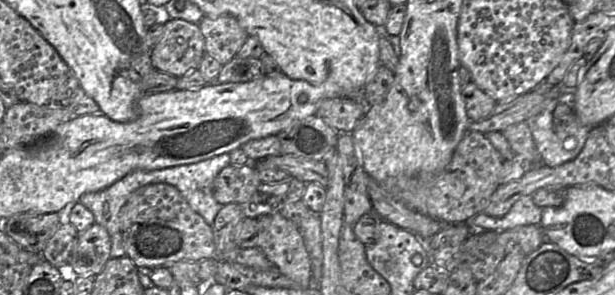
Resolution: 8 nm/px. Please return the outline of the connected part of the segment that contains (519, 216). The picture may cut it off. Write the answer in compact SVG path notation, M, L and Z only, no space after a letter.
M525 195L518 199L507 214L501 217L493 217L479 213L470 222L472 229L505 231L519 226L540 225L542 208L535 205L531 195Z

